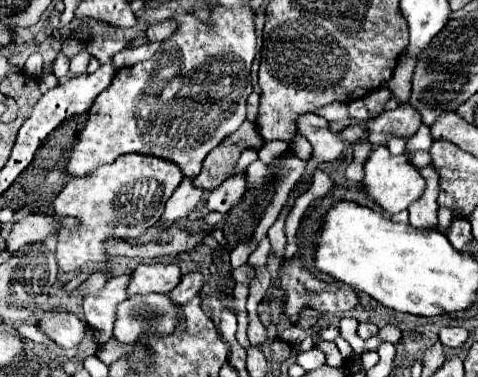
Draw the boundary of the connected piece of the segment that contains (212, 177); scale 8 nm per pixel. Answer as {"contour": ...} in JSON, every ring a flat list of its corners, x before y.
{"contour":[[244,121,242,127,228,135,218,147,214,147,208,157,204,159,204,167,196,177,196,187,200,189,214,189,218,187,224,179,228,179,234,173,236,161,240,153,246,147,262,147,262,139,254,127,254,123]]}

